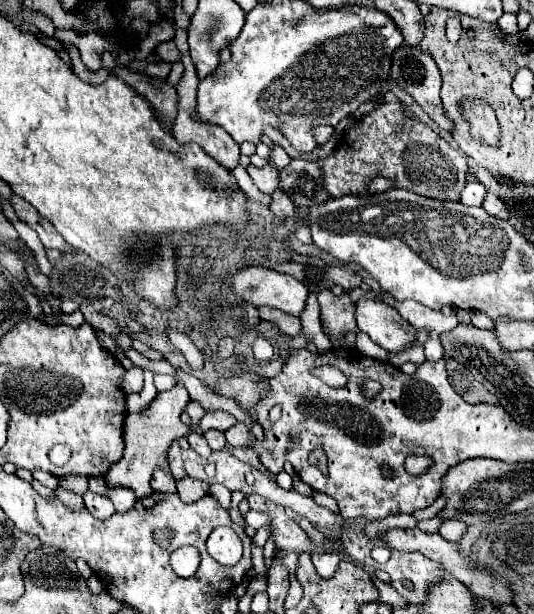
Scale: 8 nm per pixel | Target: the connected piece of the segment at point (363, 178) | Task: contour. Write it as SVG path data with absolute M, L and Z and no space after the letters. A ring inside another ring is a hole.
M389 90L383 104L369 116L355 122L355 128L347 132L347 142L339 144L327 160L321 160L325 186L333 198L355 194L373 194L367 184L375 176L385 176L409 192L435 198L435 200L461 200L461 192L467 184L467 158L443 140L429 126L419 122L417 116L407 116L399 98ZM361 142L361 146L353 144Z

